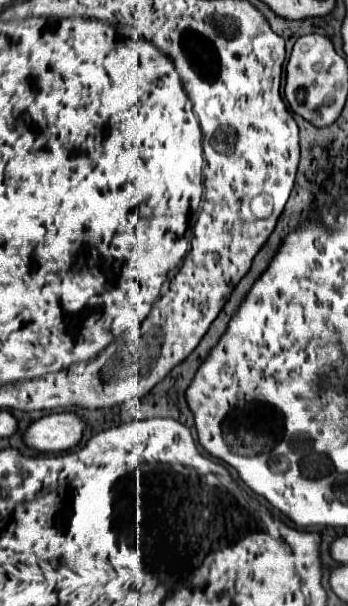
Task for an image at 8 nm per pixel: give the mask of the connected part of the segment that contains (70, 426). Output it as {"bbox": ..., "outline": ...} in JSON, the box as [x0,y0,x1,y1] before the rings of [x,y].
{"bbox":[25,413,85,453],"outline":[[[51,413],[29,425],[25,431],[25,443],[47,453],[67,451],[81,441],[85,427],[85,419],[79,413]]]}

